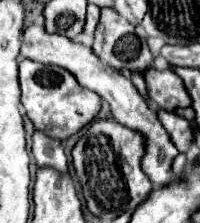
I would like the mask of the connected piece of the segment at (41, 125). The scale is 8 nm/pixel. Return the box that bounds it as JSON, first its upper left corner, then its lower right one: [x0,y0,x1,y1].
[20,59,102,141]

